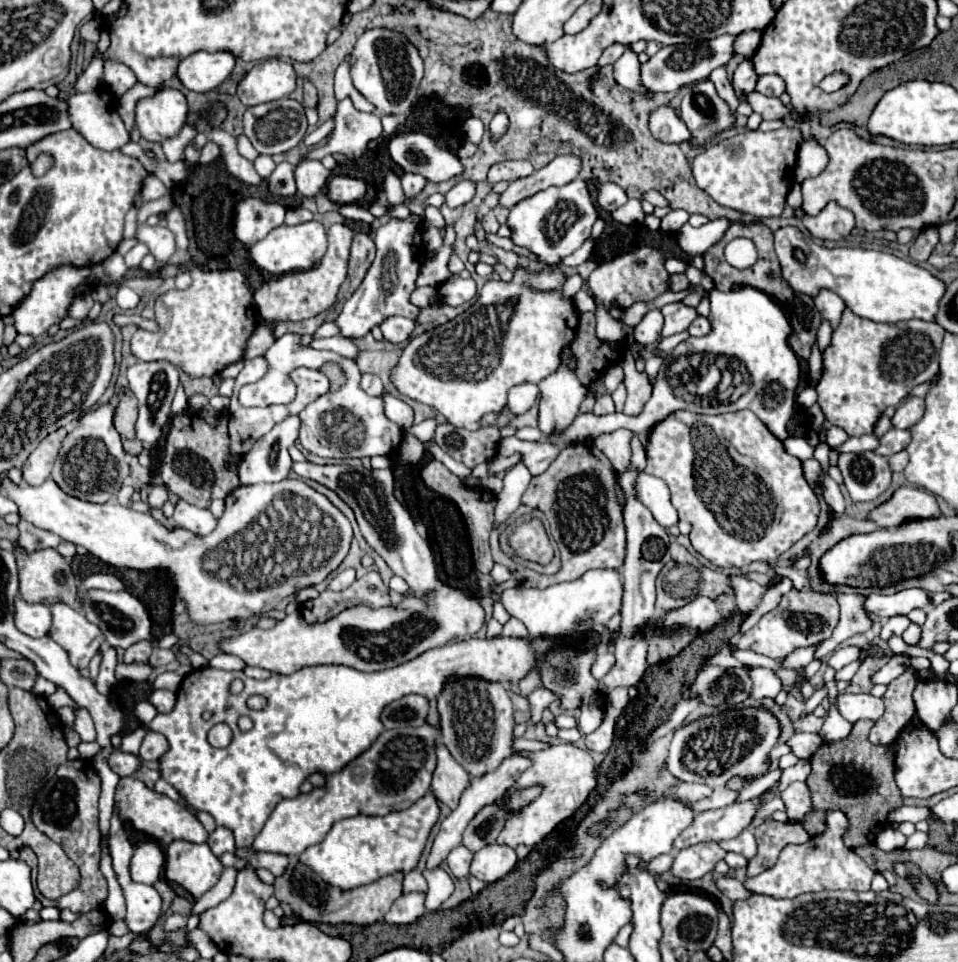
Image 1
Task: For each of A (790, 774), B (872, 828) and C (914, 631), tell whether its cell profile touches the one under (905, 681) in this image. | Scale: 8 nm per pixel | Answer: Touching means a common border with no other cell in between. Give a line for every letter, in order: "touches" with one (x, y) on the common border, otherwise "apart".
A: apart
B: touches (874, 742)
C: apart

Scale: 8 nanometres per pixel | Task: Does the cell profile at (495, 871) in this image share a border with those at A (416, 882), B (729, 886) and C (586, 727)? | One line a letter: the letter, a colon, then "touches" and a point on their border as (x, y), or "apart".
A: apart
B: apart
C: apart

